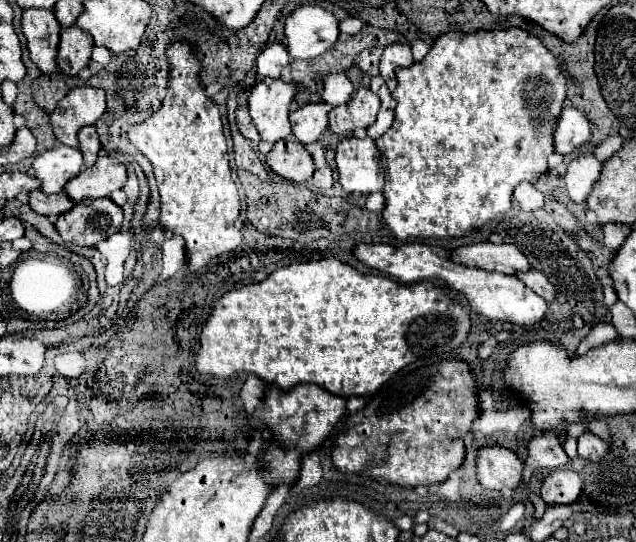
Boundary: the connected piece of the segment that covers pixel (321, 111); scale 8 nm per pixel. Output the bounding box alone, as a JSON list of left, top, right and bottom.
[289,103,331,145]

